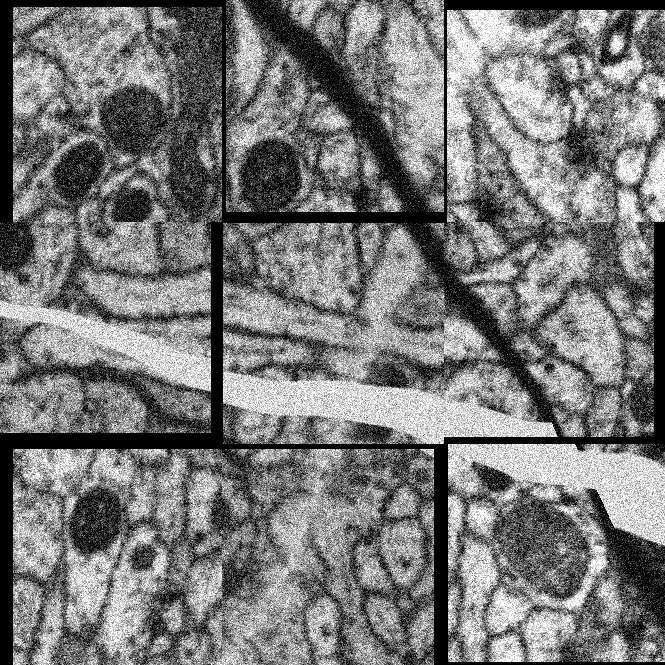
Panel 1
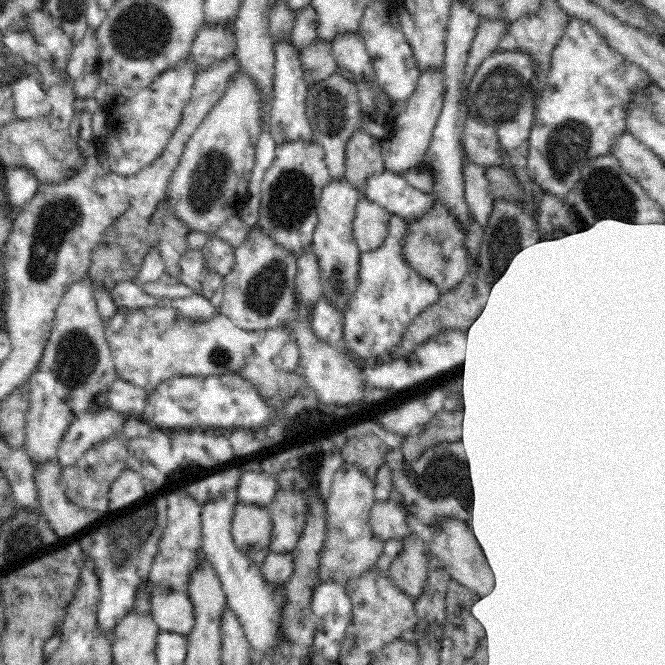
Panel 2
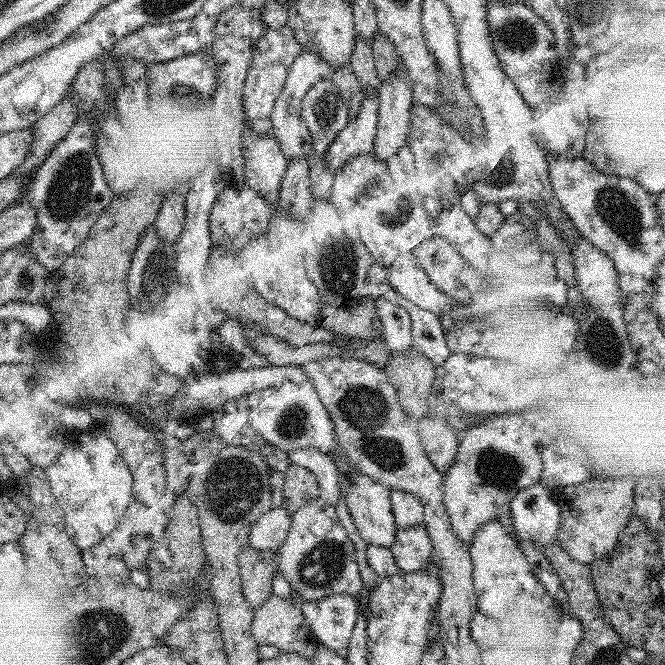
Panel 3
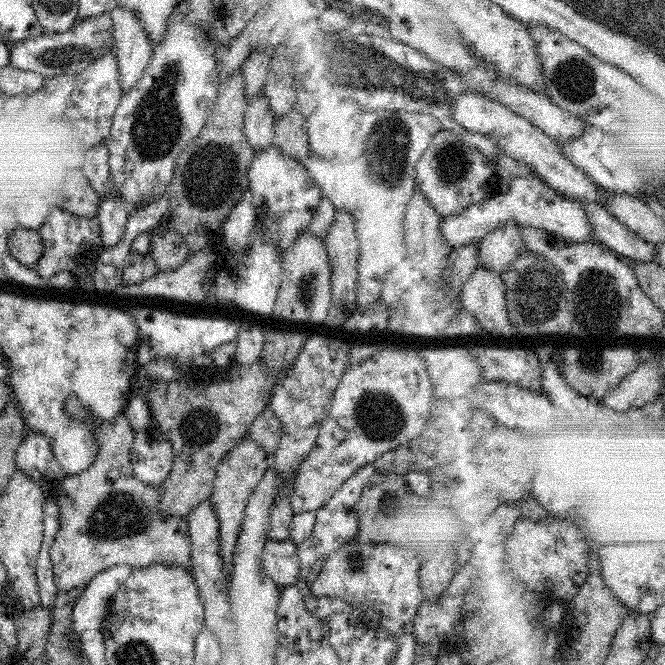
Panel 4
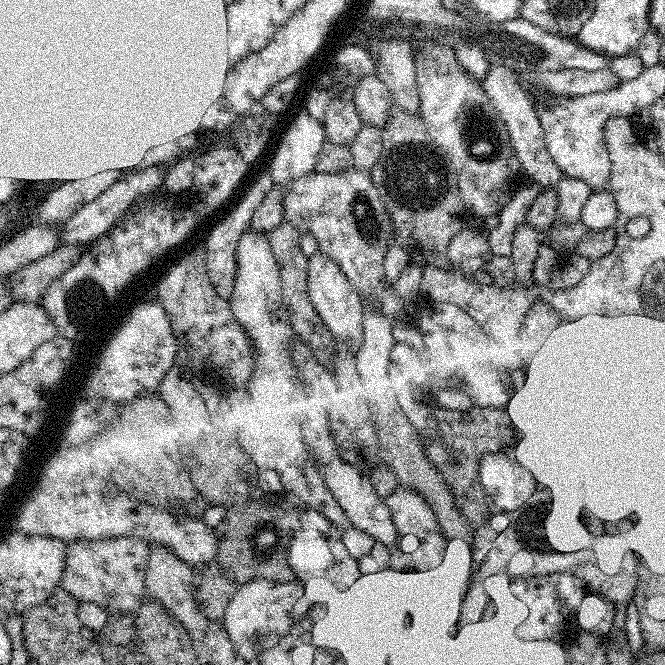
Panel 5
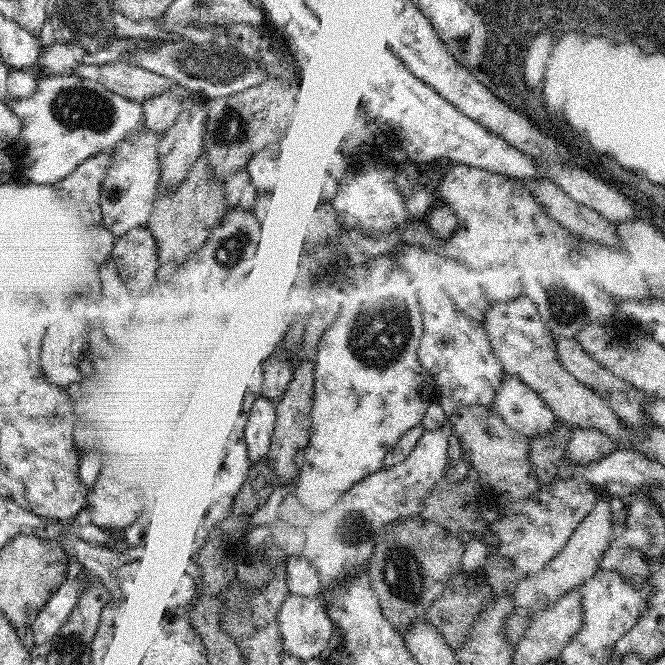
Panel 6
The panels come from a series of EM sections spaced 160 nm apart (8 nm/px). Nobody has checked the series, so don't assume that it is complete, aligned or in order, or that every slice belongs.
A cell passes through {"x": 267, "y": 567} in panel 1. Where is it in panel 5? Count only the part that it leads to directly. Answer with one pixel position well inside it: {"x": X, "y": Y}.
{"x": 101, "y": 510}

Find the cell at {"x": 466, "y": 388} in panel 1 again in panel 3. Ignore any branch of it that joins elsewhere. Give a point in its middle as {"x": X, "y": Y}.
{"x": 499, "y": 457}

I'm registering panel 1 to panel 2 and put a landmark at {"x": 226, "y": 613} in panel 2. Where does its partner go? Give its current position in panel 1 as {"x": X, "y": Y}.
{"x": 424, "y": 637}

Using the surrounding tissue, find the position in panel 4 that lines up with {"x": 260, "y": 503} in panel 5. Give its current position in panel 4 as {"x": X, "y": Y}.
{"x": 392, "y": 478}

